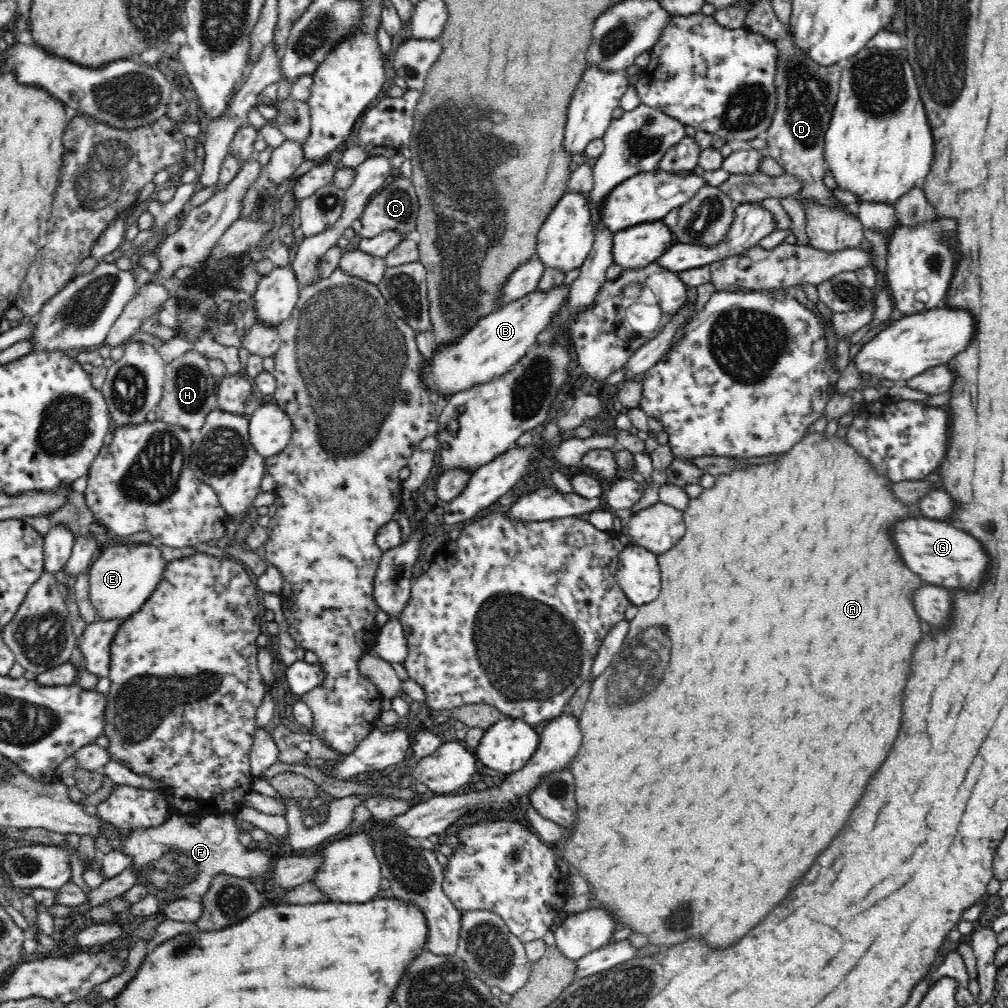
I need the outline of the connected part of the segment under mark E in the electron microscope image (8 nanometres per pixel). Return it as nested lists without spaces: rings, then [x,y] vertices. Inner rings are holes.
[[[154,543],[130,546],[112,544],[102,548],[88,570],[90,572],[90,601],[96,610],[97,620],[126,620],[130,614],[136,614],[162,582],[166,566],[160,550]]]

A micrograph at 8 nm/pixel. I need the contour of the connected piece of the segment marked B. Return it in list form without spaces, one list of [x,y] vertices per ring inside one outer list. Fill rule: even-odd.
[[[560,285],[548,292],[538,293],[531,291],[524,298],[515,300],[503,306],[500,310],[494,310],[490,314],[478,319],[473,328],[466,332],[462,337],[453,342],[444,342],[438,344],[432,349],[432,356],[426,359],[422,356],[422,368],[420,368],[420,383],[426,387],[426,391],[432,394],[435,392],[440,396],[441,402],[454,396],[457,392],[471,389],[479,384],[486,384],[491,380],[501,377],[508,372],[515,364],[528,352],[529,346],[535,345],[537,336],[551,322],[558,317],[558,308],[566,302],[568,298],[569,287]]]

